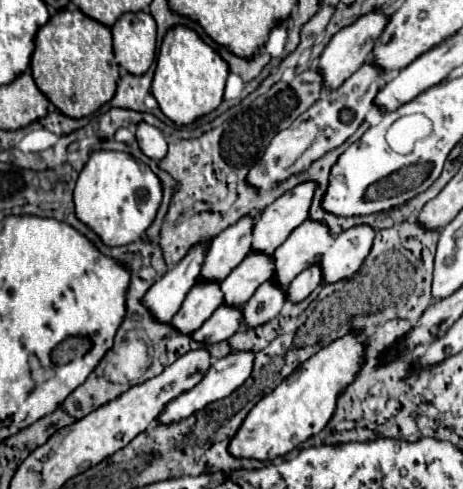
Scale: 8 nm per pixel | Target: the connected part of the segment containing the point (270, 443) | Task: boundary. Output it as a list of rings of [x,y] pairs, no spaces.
[[[347,334],[305,360],[271,394],[263,396],[259,404],[251,408],[239,426],[239,432],[235,432],[229,442],[229,454],[235,458],[253,458],[265,462],[291,452],[307,438],[321,432],[335,412],[337,396],[347,384],[353,382],[359,366],[363,364],[365,340],[365,334]]]

